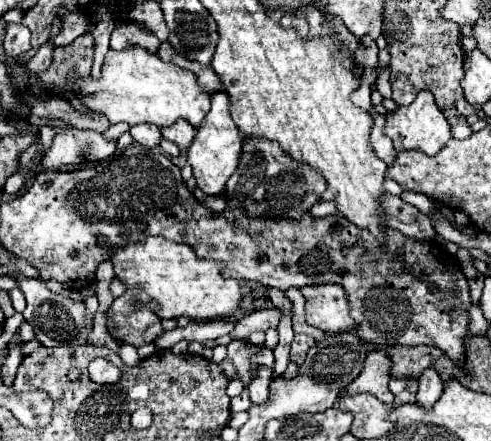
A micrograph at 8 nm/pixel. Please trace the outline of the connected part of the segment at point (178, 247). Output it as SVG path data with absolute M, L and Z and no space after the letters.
M148 237L146 241L130 243L112 253L116 277L128 287L140 283L154 301L154 313L162 319L188 317L192 321L212 321L234 317L244 299L242 285L236 279L224 279L224 263L200 259L186 243Z

